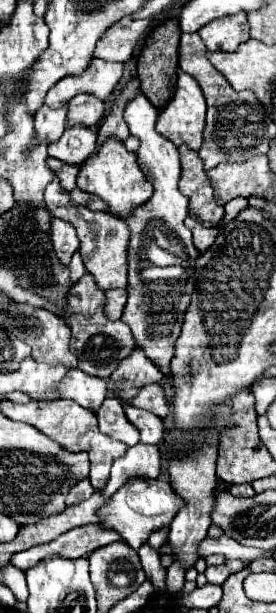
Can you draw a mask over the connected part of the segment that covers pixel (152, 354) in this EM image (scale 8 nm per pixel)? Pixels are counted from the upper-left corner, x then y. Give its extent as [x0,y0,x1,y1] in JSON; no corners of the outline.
[122,93,198,375]

